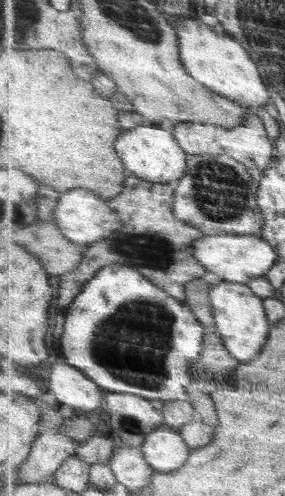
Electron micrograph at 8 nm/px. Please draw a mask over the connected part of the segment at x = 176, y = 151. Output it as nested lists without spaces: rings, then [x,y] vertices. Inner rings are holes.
[[[149,123],[136,127],[136,130],[126,132],[122,140],[118,140],[118,154],[122,160],[126,160],[126,166],[134,172],[134,175],[153,183],[175,184],[184,179],[189,171],[189,153],[182,148],[173,130],[164,130],[160,124]]]

